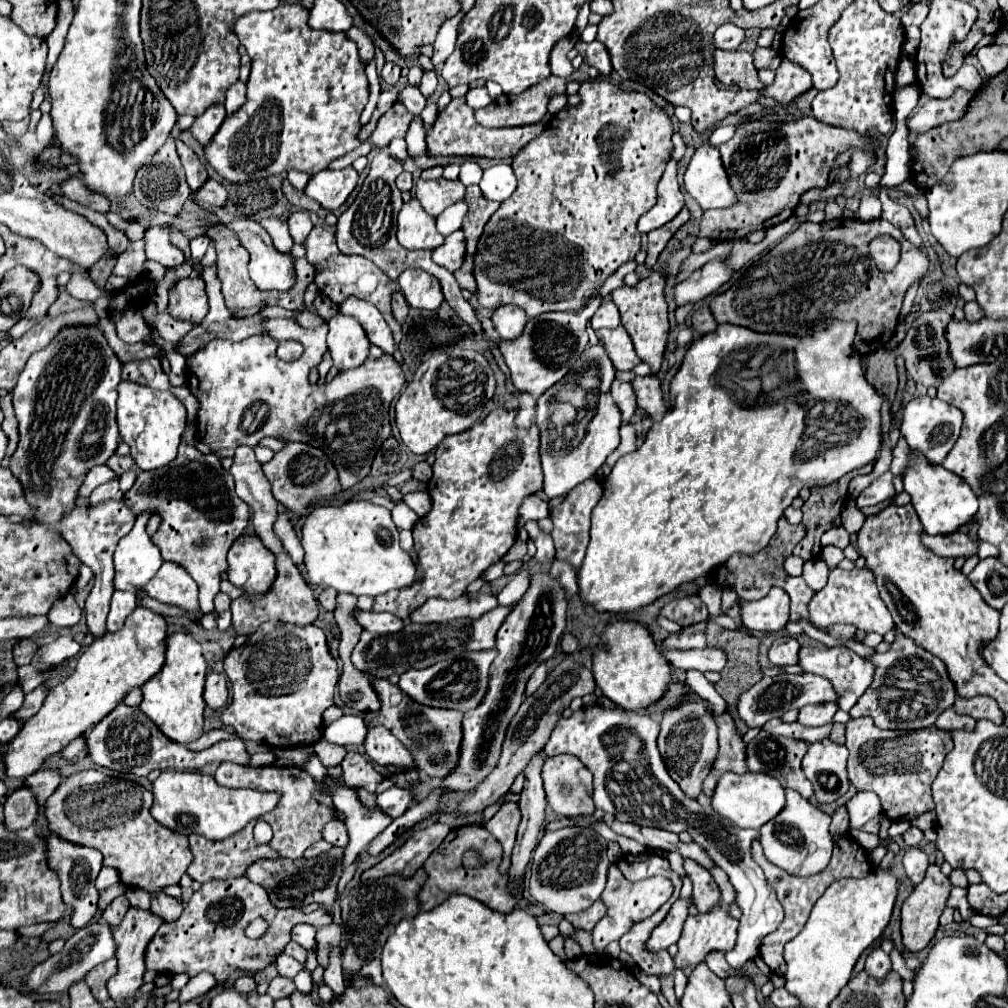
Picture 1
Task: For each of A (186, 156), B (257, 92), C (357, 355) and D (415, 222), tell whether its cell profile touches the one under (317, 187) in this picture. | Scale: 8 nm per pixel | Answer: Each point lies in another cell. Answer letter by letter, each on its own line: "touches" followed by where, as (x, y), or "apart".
A: apart
B: touches (319, 171)
C: apart
D: apart

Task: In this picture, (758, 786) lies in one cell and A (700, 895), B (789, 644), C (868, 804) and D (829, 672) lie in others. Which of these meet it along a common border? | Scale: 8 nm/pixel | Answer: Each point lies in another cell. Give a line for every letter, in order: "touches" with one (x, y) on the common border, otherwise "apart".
A: apart
B: apart
C: apart
D: apart

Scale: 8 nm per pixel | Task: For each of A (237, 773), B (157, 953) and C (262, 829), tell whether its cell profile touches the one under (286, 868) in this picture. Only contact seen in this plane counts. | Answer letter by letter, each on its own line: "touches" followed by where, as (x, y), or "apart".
A: touches (291, 857)
B: touches (268, 895)
C: apart

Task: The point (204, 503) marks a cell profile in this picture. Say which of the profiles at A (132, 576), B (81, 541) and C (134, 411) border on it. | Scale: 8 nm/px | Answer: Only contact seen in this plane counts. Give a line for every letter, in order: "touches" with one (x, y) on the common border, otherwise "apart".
A: touches (159, 551)
B: touches (129, 507)
C: touches (167, 464)

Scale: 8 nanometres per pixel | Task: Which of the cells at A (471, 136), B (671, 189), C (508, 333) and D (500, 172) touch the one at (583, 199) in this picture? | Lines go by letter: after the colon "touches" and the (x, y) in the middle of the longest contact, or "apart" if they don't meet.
A: touches (530, 141)
B: touches (656, 198)
C: touches (515, 305)
D: touches (516, 184)

